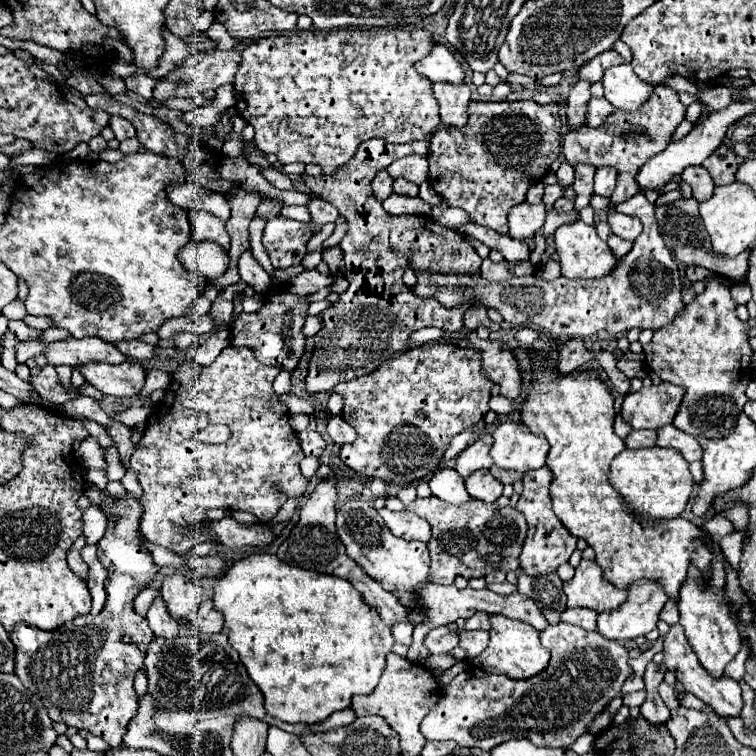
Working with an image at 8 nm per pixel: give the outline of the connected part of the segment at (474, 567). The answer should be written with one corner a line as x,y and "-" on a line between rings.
429,496
417,498
409,504
409,510
431,524
431,540
427,542
427,548
431,554
431,580
435,584
453,584
457,576
471,580
485,578
497,570
509,572
519,568
519,554
525,542
527,524
523,514
515,508
499,508
497,504
483,504
479,500
453,506

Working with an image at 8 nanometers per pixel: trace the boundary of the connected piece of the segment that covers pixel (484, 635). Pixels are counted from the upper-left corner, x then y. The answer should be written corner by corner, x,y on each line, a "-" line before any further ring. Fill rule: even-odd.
473,630
473,632
461,632
461,642
459,646
465,648
467,656
477,656
481,654
485,648
487,648
487,642
489,642
489,632
487,630

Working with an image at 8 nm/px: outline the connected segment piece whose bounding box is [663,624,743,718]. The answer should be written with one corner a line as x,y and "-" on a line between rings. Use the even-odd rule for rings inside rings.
673,624
669,634
665,636
665,660
663,664
667,666
667,670
675,672
677,680
685,684
685,690
691,692
693,696
697,696
701,702
705,702
707,706
713,708
715,714
719,714
721,718
731,718
731,716
739,716
741,708
743,708
743,698
741,698
741,686
727,676
721,678
713,678
711,674
703,672
703,668
699,668
699,662
695,660
695,654
691,652
685,636
683,636
683,628
679,624

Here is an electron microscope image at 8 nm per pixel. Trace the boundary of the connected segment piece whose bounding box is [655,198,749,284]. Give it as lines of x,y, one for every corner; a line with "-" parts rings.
689,198
689,200
677,200
673,204
663,204
655,210
655,216
657,216
657,222
659,222
659,234
663,236
665,244
669,246
669,250
675,254
675,258
683,264
695,264
695,266
701,266
701,268
707,268
711,270
713,274
719,274
721,278
727,278
731,280
731,284
745,284
745,278
747,278
747,270
749,270
749,250
741,252
739,256
735,258
729,258
729,256
721,256
713,250
711,242
709,242
709,236
707,236
707,230
703,228
703,220
699,216
699,210
697,210
697,200
695,198

